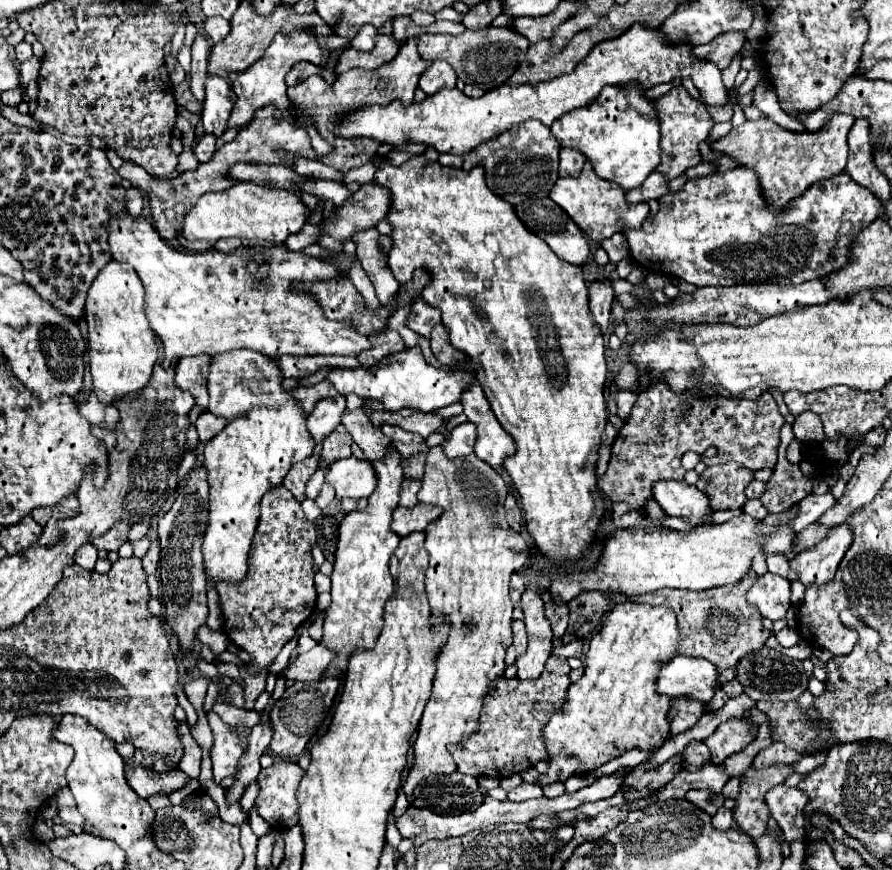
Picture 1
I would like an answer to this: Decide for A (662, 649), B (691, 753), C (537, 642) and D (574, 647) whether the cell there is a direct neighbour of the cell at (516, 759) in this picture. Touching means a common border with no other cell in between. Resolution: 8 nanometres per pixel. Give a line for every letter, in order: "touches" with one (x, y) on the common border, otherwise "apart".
A: touches (548, 721)
B: apart
C: touches (540, 673)
D: touches (559, 655)

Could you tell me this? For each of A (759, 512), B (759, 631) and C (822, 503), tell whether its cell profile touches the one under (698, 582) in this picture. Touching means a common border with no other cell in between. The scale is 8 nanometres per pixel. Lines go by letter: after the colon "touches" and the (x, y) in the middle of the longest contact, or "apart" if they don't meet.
A: touches (752, 516)
B: touches (690, 589)
C: touches (791, 528)

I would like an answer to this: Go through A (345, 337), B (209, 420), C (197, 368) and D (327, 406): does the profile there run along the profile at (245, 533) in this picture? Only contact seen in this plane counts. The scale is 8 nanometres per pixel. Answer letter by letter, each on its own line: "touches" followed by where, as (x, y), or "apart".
A: touches (244, 348)
B: touches (221, 430)
C: touches (207, 383)
D: touches (307, 430)

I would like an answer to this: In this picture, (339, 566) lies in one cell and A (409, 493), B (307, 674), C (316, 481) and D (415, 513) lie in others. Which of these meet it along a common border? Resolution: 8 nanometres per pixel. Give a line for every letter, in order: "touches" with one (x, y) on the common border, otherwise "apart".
A: touches (399, 492)
B: touches (327, 649)
C: apart
D: touches (391, 522)

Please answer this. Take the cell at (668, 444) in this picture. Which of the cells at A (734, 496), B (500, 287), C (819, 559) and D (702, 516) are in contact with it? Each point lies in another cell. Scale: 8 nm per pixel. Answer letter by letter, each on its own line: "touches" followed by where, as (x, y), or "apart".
A: touches (734, 462)
B: touches (599, 488)
C: apart
D: touches (666, 480)

